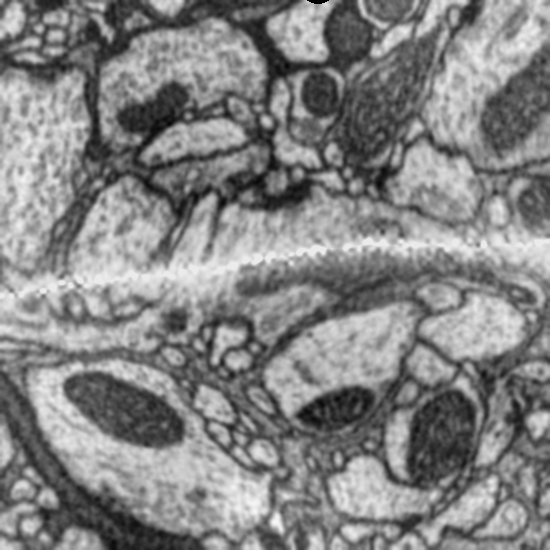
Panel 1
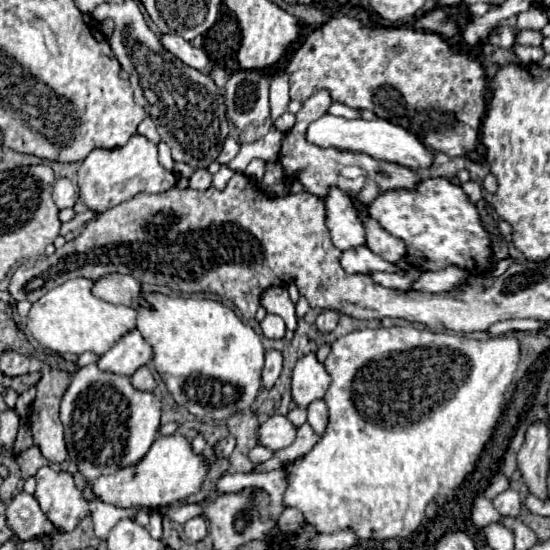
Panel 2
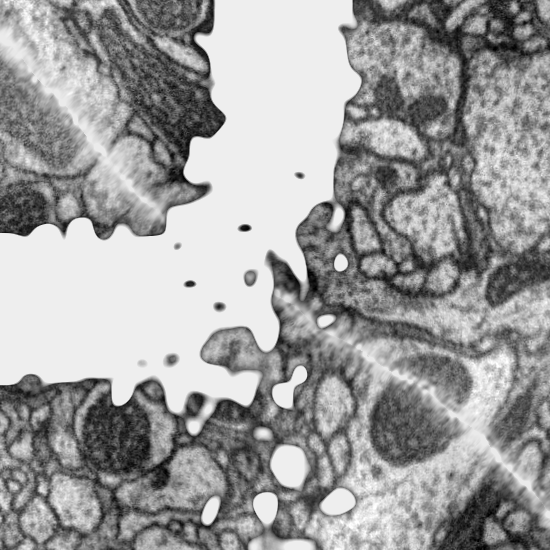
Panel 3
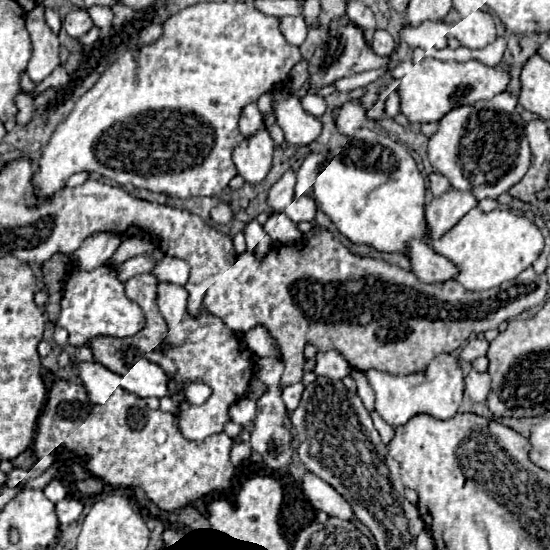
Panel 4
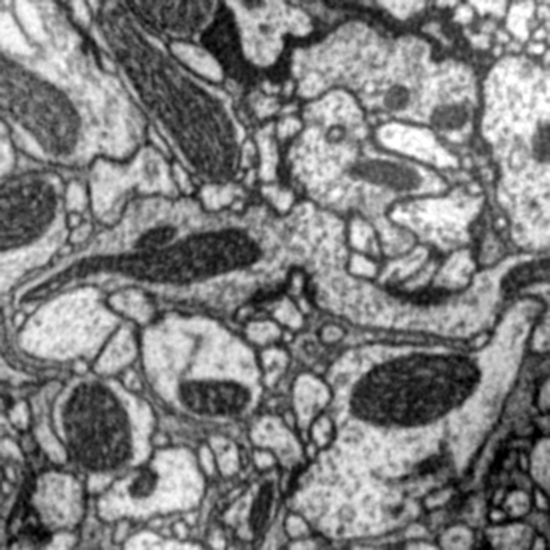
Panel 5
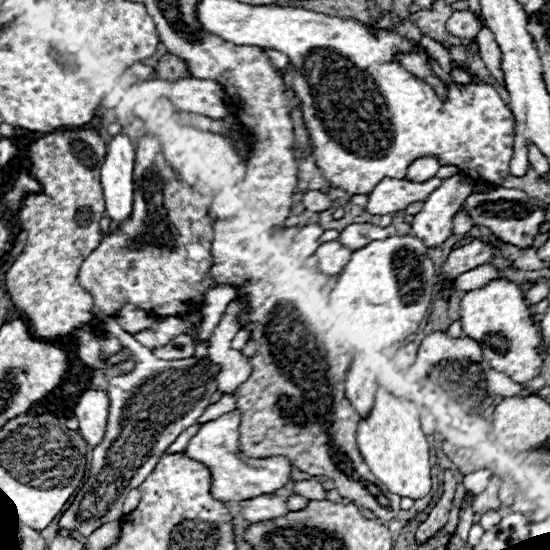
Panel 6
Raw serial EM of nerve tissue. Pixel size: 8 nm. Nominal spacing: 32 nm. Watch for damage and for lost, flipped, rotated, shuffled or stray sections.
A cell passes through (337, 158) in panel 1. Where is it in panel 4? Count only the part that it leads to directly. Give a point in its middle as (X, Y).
(290, 396)

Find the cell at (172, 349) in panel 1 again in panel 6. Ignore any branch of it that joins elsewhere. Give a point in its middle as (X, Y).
(317, 200)

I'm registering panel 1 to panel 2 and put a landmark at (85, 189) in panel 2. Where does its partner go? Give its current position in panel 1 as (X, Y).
(474, 204)

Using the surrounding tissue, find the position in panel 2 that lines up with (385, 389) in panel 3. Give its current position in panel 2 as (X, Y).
(356, 366)

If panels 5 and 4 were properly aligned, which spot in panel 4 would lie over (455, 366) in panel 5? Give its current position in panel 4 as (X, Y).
(111, 157)

